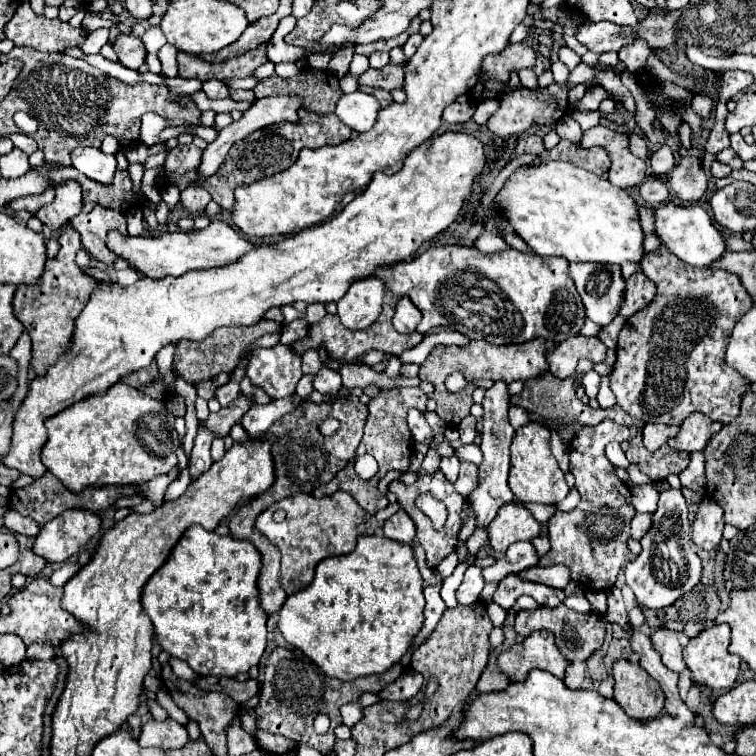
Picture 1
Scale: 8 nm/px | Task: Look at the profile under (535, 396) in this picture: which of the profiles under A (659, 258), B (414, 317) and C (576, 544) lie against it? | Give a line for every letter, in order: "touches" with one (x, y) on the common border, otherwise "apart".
A: touches (628, 413)
B: apart
C: touches (609, 419)

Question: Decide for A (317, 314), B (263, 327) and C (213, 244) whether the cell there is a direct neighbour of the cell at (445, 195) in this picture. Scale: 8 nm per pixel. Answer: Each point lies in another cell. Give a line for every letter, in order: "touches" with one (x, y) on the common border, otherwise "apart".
A: touches (316, 302)
B: touches (216, 329)
C: touches (201, 269)

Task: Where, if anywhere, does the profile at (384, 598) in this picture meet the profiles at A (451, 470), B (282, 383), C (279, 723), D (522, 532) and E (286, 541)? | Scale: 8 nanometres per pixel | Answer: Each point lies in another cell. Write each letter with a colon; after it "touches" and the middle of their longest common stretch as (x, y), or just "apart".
A: apart
B: apart
C: touches (320, 667)
D: apart
E: touches (331, 556)

